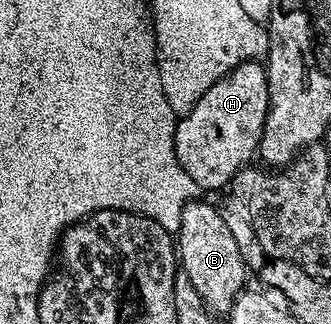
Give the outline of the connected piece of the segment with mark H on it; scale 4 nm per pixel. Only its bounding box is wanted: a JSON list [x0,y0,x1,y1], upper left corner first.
[174,60,268,189]

